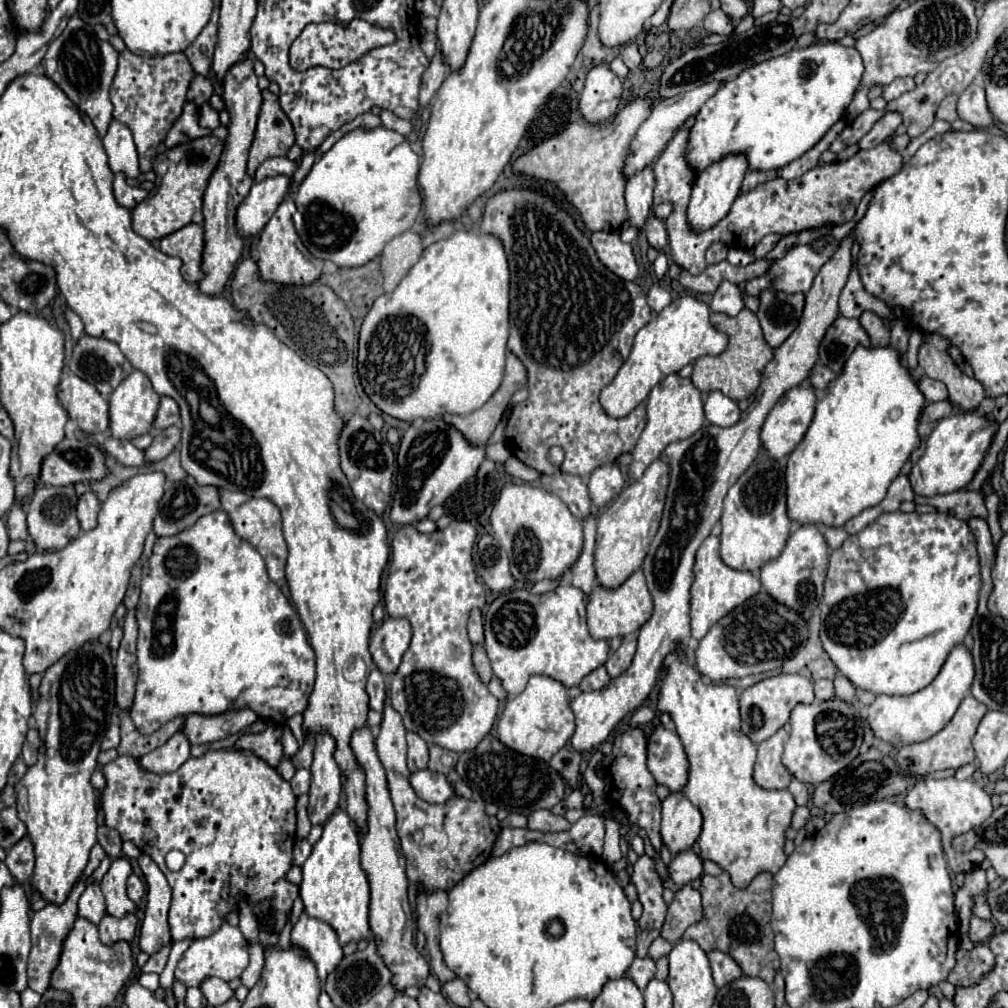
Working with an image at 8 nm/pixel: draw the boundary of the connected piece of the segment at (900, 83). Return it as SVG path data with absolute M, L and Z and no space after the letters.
M900 77L900 79L896 79L896 81L892 81L890 85L884 87L884 95L882 97L886 101L892 101L892 99L896 99L896 97L912 91L914 87L916 87L916 83L914 83L912 77Z

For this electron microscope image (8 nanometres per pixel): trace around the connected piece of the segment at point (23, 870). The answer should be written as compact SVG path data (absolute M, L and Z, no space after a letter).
M22 837L14 847L8 849L8 857L6 857L6 867L10 869L10 873L14 875L14 879L18 883L26 883L32 877L34 871L34 845L30 841L30 837Z

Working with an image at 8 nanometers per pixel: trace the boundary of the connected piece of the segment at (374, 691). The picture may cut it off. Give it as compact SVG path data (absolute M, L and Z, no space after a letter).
M378 669L370 671L370 675L368 675L366 693L368 693L368 707L374 711L382 711L384 699L386 699L386 683L384 683L384 677Z

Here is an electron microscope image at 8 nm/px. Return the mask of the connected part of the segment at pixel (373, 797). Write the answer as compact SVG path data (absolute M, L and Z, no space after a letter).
M368 725L358 727L350 739L352 753L366 775L366 803L368 803L368 819L366 833L360 835L360 863L370 881L370 931L376 943L376 951L380 953L384 965L388 965L392 973L392 985L396 989L406 987L424 987L430 967L426 959L416 951L414 945L414 919L408 903L408 877L406 877L406 859L400 847L400 839L396 833L396 813L388 793L386 771L376 755L374 735Z

